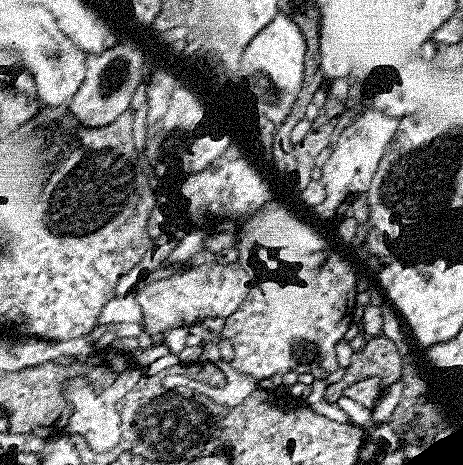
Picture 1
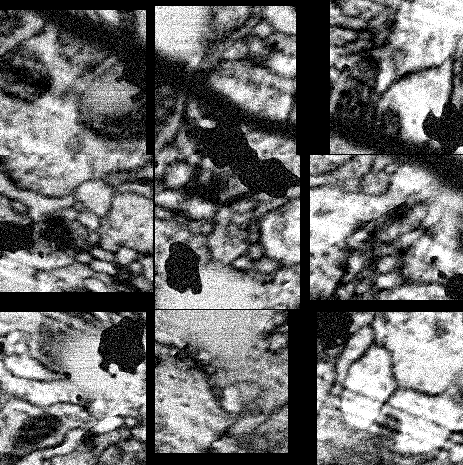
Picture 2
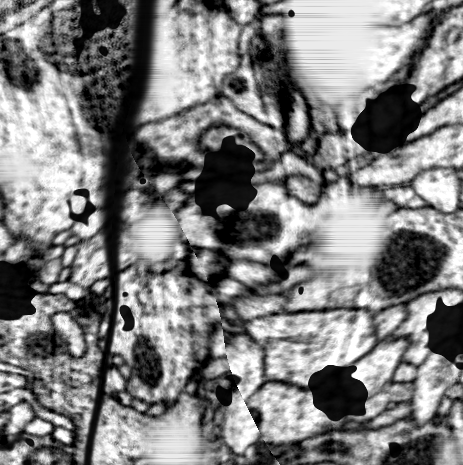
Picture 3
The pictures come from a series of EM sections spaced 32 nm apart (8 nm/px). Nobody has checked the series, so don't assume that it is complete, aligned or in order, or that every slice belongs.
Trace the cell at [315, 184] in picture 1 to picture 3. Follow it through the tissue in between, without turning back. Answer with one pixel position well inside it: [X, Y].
[309, 191]

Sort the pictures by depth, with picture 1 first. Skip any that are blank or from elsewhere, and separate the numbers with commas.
1, 2, 3

